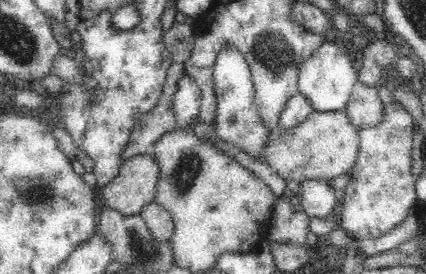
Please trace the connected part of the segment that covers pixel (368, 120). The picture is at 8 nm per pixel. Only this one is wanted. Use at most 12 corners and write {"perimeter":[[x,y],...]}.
{"perimeter":[[356,82],[344,110],[354,126],[379,122],[376,87]]}

